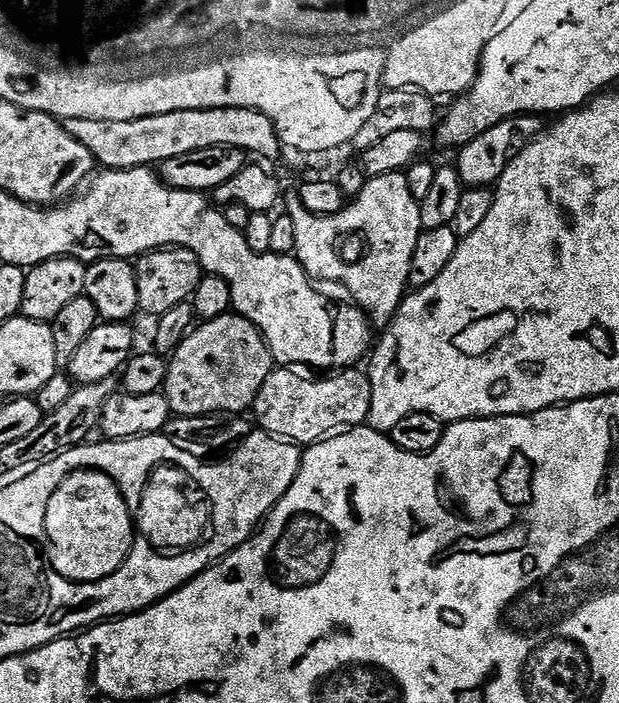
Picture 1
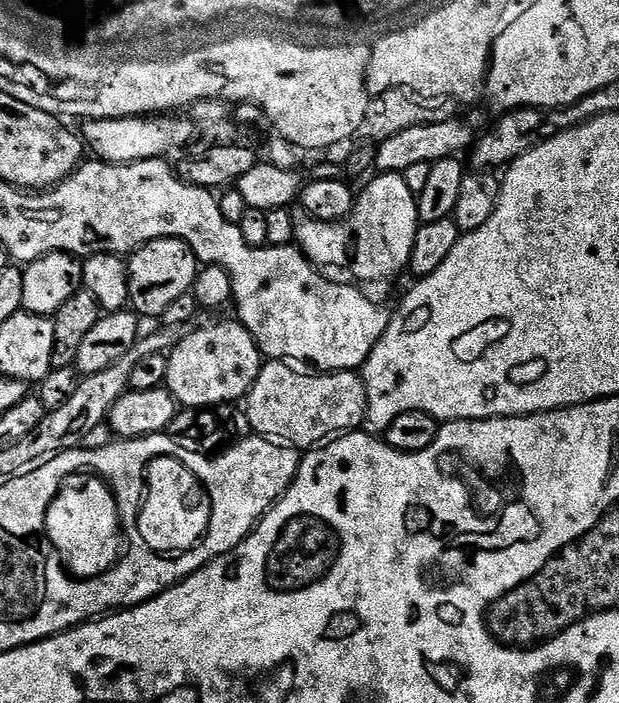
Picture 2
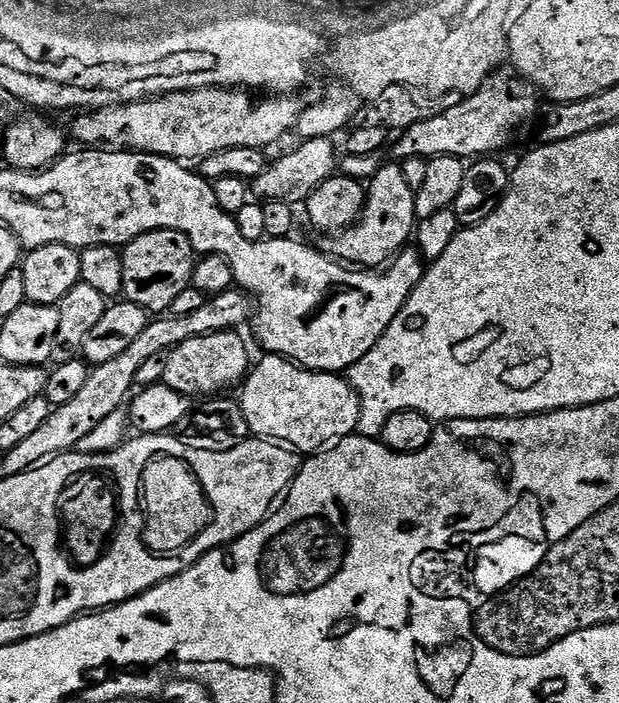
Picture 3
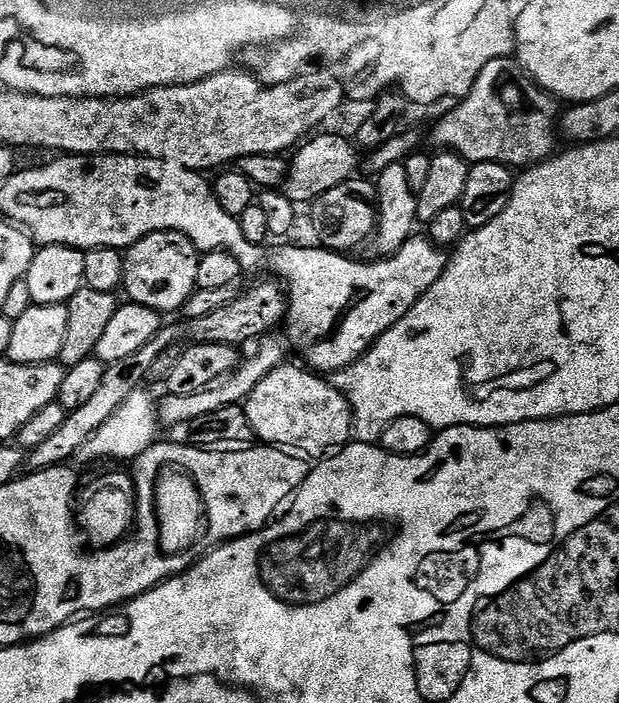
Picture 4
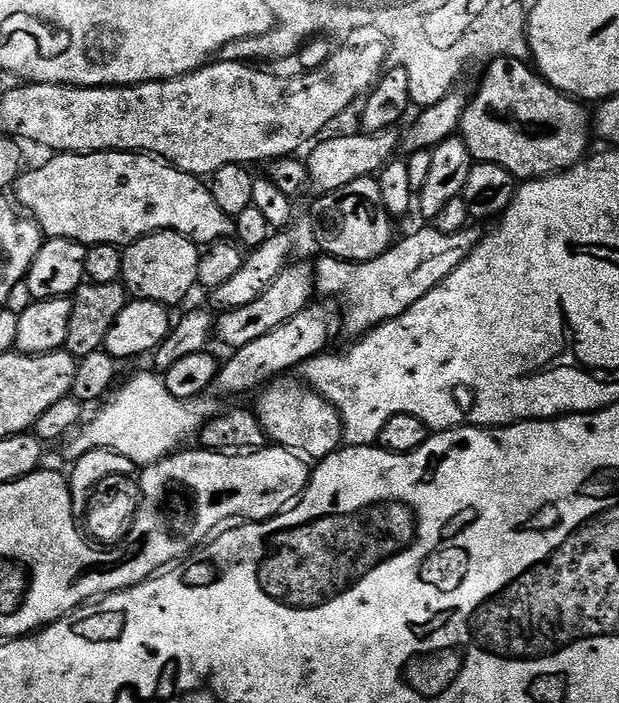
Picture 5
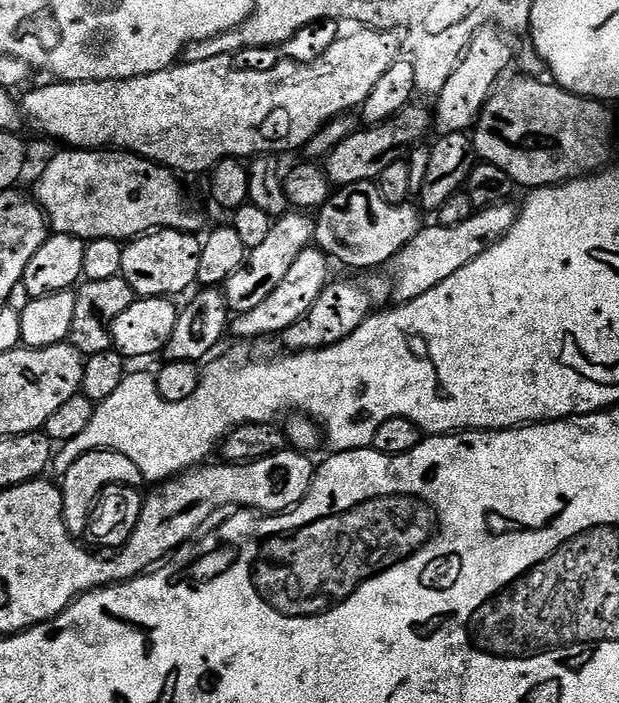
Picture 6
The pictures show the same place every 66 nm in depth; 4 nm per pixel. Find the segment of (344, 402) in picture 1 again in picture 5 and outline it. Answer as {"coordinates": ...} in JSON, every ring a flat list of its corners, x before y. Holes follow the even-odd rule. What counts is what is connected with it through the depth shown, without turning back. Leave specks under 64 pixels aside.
{"coordinates":[[292,378,278,380,269,385,254,411,273,443,319,462,341,447,344,424,336,408,327,399,303,383,300,385,288,379]]}

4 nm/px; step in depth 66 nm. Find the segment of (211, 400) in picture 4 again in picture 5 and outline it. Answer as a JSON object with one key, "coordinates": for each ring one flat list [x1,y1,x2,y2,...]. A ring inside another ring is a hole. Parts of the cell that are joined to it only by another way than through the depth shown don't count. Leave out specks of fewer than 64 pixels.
{"coordinates":[[331,303,309,305,302,309,290,322,282,322,282,326,270,330,270,334,250,342,250,346,242,346,231,353,227,361,221,363,220,370,216,374,214,392,217,397,236,396,239,392,246,392,258,384,273,381,275,378,283,377,291,368,299,369,307,360,321,355,324,348,339,333,342,328,342,316],[329,304,329,305,328,305],[331,306,334,308,332,309],[336,311,336,312,335,312],[286,372,286,373,283,373],[220,395,220,396,219,396]]}

